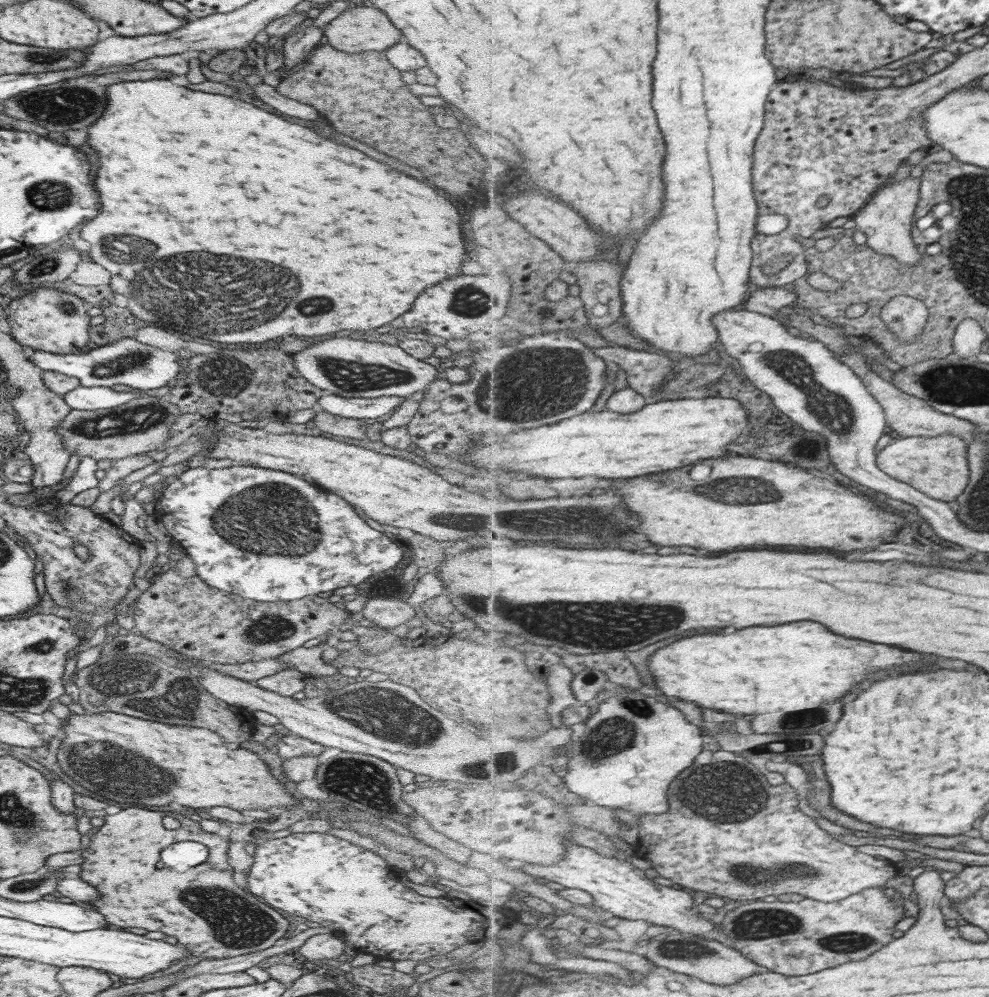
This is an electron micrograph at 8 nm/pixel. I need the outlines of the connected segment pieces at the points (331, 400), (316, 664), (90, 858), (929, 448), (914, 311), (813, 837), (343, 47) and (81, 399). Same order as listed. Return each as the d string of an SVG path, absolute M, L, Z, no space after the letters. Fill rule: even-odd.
M328 392L316 403L316 408L332 415L356 417L361 420L379 418L398 408L404 398L399 396L371 398L342 398Z
M338 629L327 630L322 640L315 646L304 648L297 647L285 654L280 654L278 660L284 662L289 668L293 668L306 675L333 675L337 673L337 668L327 666L321 659L321 652L326 647L326 636L330 634L337 634Z
M138 807L125 808L113 816L102 815L103 825L84 841L79 855L83 862L81 872L76 878L87 883L98 892L95 900L87 902L98 912L106 924L119 928L143 928L148 932L161 932L173 944L185 947L193 956L201 958L231 958L258 952L273 946L287 930L287 920L279 911L266 905L245 888L241 889L233 881L234 871L227 864L227 848L231 843L222 840L217 834L201 830L197 818L187 820L173 812L151 812ZM168 816L179 821L179 828L165 830L163 817ZM175 842L199 842L208 851L207 859L198 866L175 870L160 865L160 851Z
M954 432L951 436L900 437L878 452L878 466L889 476L910 484L931 498L953 502L966 491L970 483L968 452L968 439L955 436Z
M896 296L882 307L879 314L895 338L903 342L914 340L929 318L925 302L911 296Z
M704 750L695 759L693 768L687 768L687 772L671 784L671 808L667 814L641 818L638 824L640 845L633 853L651 861L660 875L673 884L735 901L752 902L765 896L795 893L819 902L835 902L866 888L884 887L891 878L898 876L898 868L889 860L877 860L875 856L859 852L857 847L843 844L836 834L819 827L815 818L799 810L800 799L794 786L776 787L755 764L747 762L740 754Z
M373 6L347 8L325 24L322 34L323 43L332 46L335 50L353 54L365 51L384 51L401 40L399 30L389 24L386 14Z
M77 386L73 391L63 394L63 401L69 406L69 409L75 410L98 410L105 408L114 408L127 404L137 398L138 393L115 392L105 387L83 388Z

